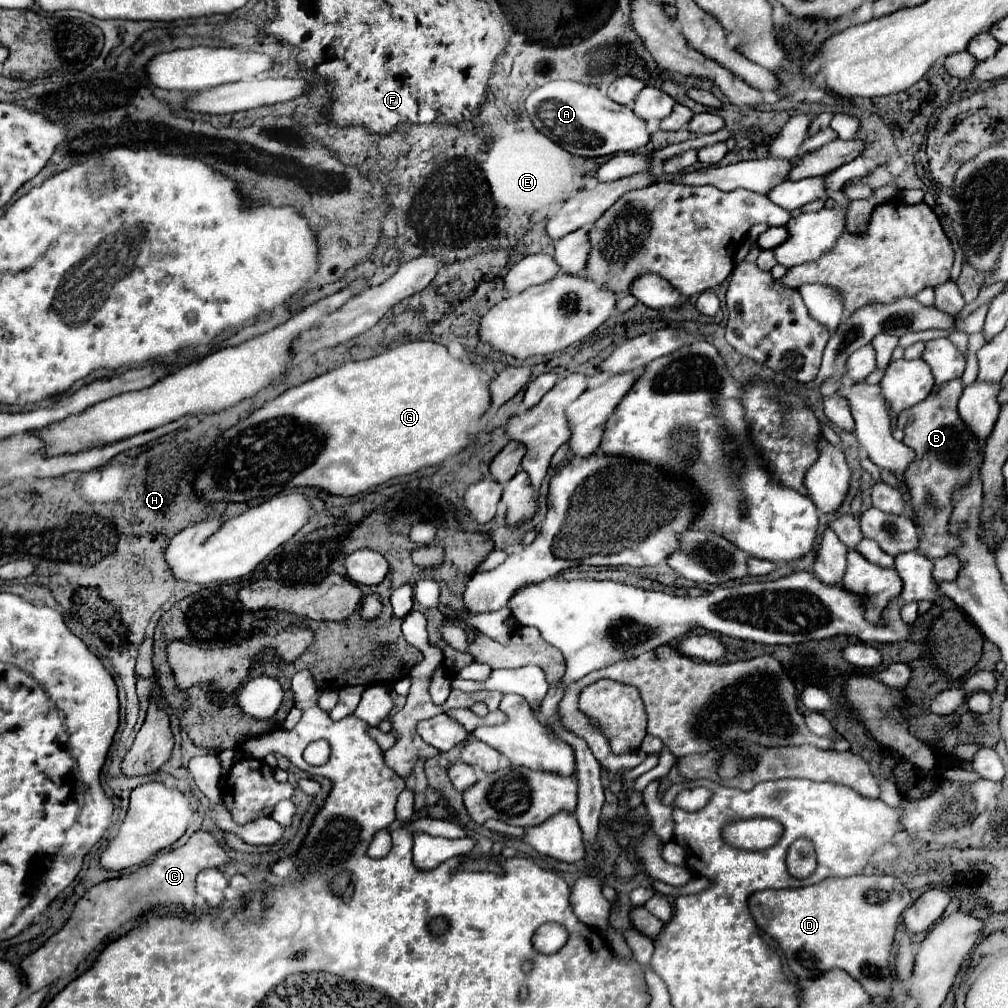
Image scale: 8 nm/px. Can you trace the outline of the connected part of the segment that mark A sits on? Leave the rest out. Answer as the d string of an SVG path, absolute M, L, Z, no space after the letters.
M555 80L535 88L525 100L533 126L575 156L597 158L617 152L635 152L649 142L645 122L631 108L607 98L599 88L571 80Z

